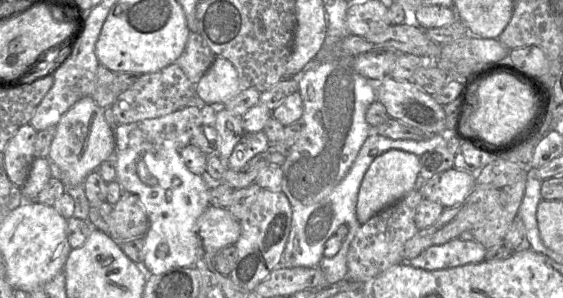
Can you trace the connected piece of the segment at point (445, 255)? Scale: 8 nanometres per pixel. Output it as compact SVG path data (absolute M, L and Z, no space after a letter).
M458 237L444 244L434 245L409 261L415 268L434 271L485 260L487 249L474 239Z

